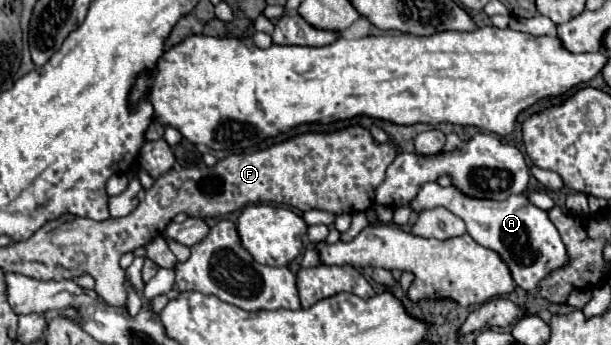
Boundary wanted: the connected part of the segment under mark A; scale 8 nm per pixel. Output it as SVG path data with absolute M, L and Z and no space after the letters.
M433 182L433 184L425 184L425 188L421 188L417 198L411 202L411 208L415 212L421 212L425 208L437 208L437 206L443 206L451 210L453 214L457 214L465 222L469 236L477 244L497 252L501 260L507 264L513 280L517 282L521 290L527 290L531 294L539 292L539 282L543 278L547 278L551 272L565 268L569 264L567 248L555 224L549 220L549 214L545 210L529 202L527 194L517 194L503 202L469 200L467 196L461 196L457 188L453 186L441 188L437 182Z

